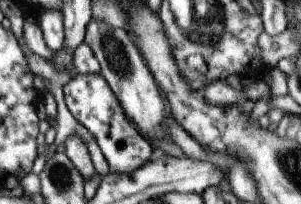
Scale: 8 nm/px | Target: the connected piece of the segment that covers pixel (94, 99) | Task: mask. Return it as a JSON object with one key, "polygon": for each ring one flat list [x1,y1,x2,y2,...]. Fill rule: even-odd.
{"polygon":[[100,72,72,73,71,78,62,86,62,92,71,116,95,139,107,163,108,173,129,174,149,160,153,148,125,118,117,97]]}

